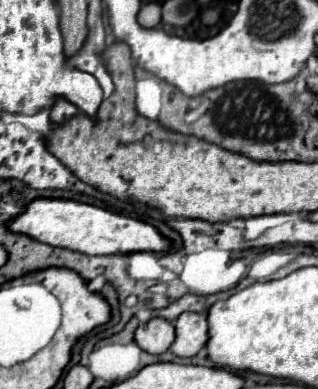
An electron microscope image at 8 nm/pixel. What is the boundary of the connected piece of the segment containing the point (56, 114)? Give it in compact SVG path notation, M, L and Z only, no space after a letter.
M58 98L56 104L54 104L52 110L50 110L50 120L62 124L62 122L66 122L68 118L72 118L76 112L78 112L78 108L76 108L72 102L68 102L66 98Z

